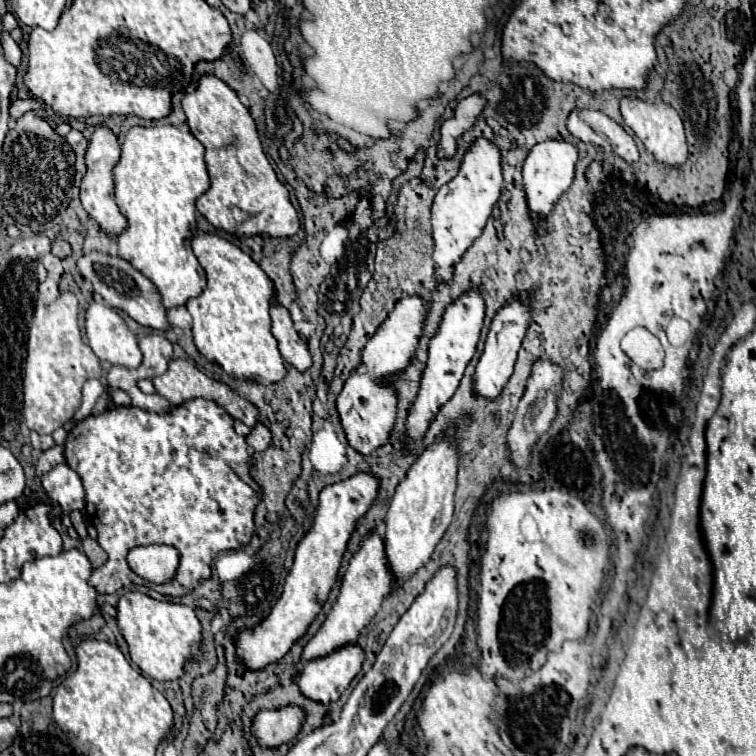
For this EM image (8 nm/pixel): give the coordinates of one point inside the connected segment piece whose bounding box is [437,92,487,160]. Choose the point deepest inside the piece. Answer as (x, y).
(469, 109)

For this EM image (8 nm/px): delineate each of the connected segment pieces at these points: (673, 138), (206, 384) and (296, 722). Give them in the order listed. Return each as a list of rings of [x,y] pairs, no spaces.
[[[621,100],[621,116],[623,122],[635,132],[635,136],[645,144],[647,152],[655,156],[657,162],[663,162],[667,166],[683,166],[687,160],[687,142],[685,142],[685,130],[681,124],[679,114],[671,108],[665,106],[663,102],[657,104],[647,104],[643,100]]]
[[[171,360],[169,362],[169,370],[163,374],[163,376],[157,376],[153,378],[153,384],[157,388],[157,394],[161,394],[169,404],[177,406],[177,404],[183,404],[191,398],[205,398],[205,400],[215,400],[217,404],[221,404],[233,418],[245,422],[249,428],[253,428],[257,424],[257,416],[259,416],[259,410],[255,408],[255,404],[251,404],[249,400],[243,400],[237,392],[233,392],[227,384],[223,382],[217,382],[213,378],[207,378],[203,372],[199,372],[195,368],[195,364],[191,364],[189,360]]]
[[[285,704],[275,710],[261,710],[253,720],[253,730],[261,746],[275,748],[291,742],[305,722],[305,712],[297,704]]]

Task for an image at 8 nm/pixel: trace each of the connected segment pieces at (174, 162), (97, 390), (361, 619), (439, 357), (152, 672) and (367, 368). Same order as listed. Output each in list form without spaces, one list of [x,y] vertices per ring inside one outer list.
[[[171,124],[153,126],[153,128],[135,126],[127,132],[123,140],[121,160],[113,168],[113,176],[115,176],[115,198],[119,204],[119,210],[129,222],[129,228],[117,238],[121,258],[133,264],[149,280],[153,280],[153,284],[163,296],[165,308],[181,306],[189,298],[199,296],[207,284],[207,278],[193,250],[189,250],[189,240],[193,238],[193,232],[195,232],[193,226],[197,226],[195,202],[209,188],[209,174],[205,166],[205,146],[189,130],[181,130]]]
[[[87,380],[85,386],[83,386],[83,404],[81,404],[81,408],[77,410],[77,414],[75,414],[73,420],[79,422],[79,420],[87,418],[87,416],[91,414],[93,406],[95,406],[97,398],[99,398],[103,392],[105,392],[105,386],[103,386],[99,380]]]
[[[371,532],[369,538],[365,538],[361,542],[361,548],[357,550],[357,554],[351,558],[349,568],[343,576],[339,598],[337,598],[331,614],[327,616],[325,624],[321,626],[321,630],[307,642],[307,646],[303,650],[303,660],[313,660],[313,658],[325,656],[325,654],[349,644],[349,642],[357,642],[359,632],[371,624],[371,620],[377,614],[377,610],[381,608],[383,600],[389,596],[393,582],[395,582],[395,576],[387,562],[383,538],[377,532]]]
[[[471,290],[465,296],[461,296],[457,302],[447,306],[439,332],[429,342],[429,360],[427,360],[425,374],[421,378],[421,390],[419,390],[417,400],[413,402],[409,418],[407,418],[407,436],[409,436],[407,446],[409,448],[413,448],[415,440],[423,438],[429,422],[435,418],[435,412],[441,408],[443,402],[447,402],[453,396],[455,388],[459,386],[465,366],[469,364],[469,360],[475,352],[475,346],[479,342],[483,316],[485,316],[485,304],[483,304],[479,290]]]
[[[127,592],[117,604],[117,624],[129,644],[131,660],[143,674],[155,680],[179,680],[185,674],[185,664],[201,658],[201,622],[189,606],[159,602],[141,592]]]
[[[403,296],[401,300],[397,300],[389,316],[365,344],[361,352],[361,364],[351,370],[341,394],[337,396],[337,410],[347,440],[361,454],[371,454],[375,448],[387,444],[389,440],[397,418],[397,388],[393,386],[393,382],[401,372],[407,370],[409,362],[415,356],[419,338],[425,334],[429,306],[431,298],[425,296]]]

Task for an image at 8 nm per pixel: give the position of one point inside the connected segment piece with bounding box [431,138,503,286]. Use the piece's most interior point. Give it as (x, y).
(460, 209)

